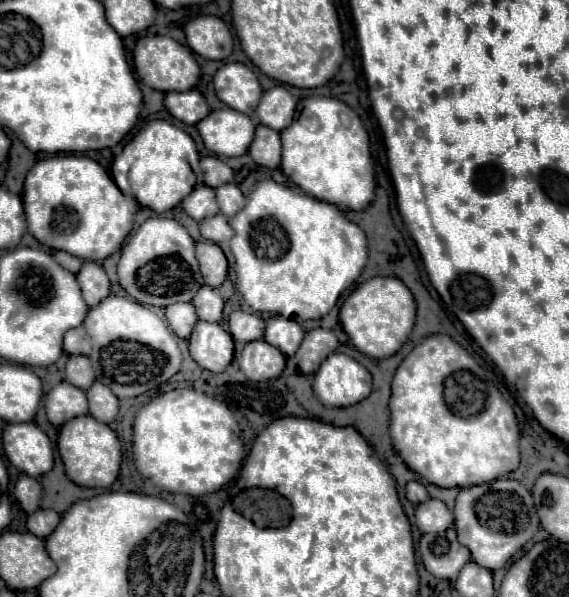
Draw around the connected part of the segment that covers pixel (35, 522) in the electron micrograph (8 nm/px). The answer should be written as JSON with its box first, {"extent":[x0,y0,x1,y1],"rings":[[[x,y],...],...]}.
{"extent":[27,509,61,539],"rings":[[[39,509],[33,515],[29,515],[27,529],[33,535],[45,539],[45,537],[49,537],[55,531],[55,527],[59,525],[59,521],[61,521],[61,515],[59,513],[51,511],[51,509]]]}

